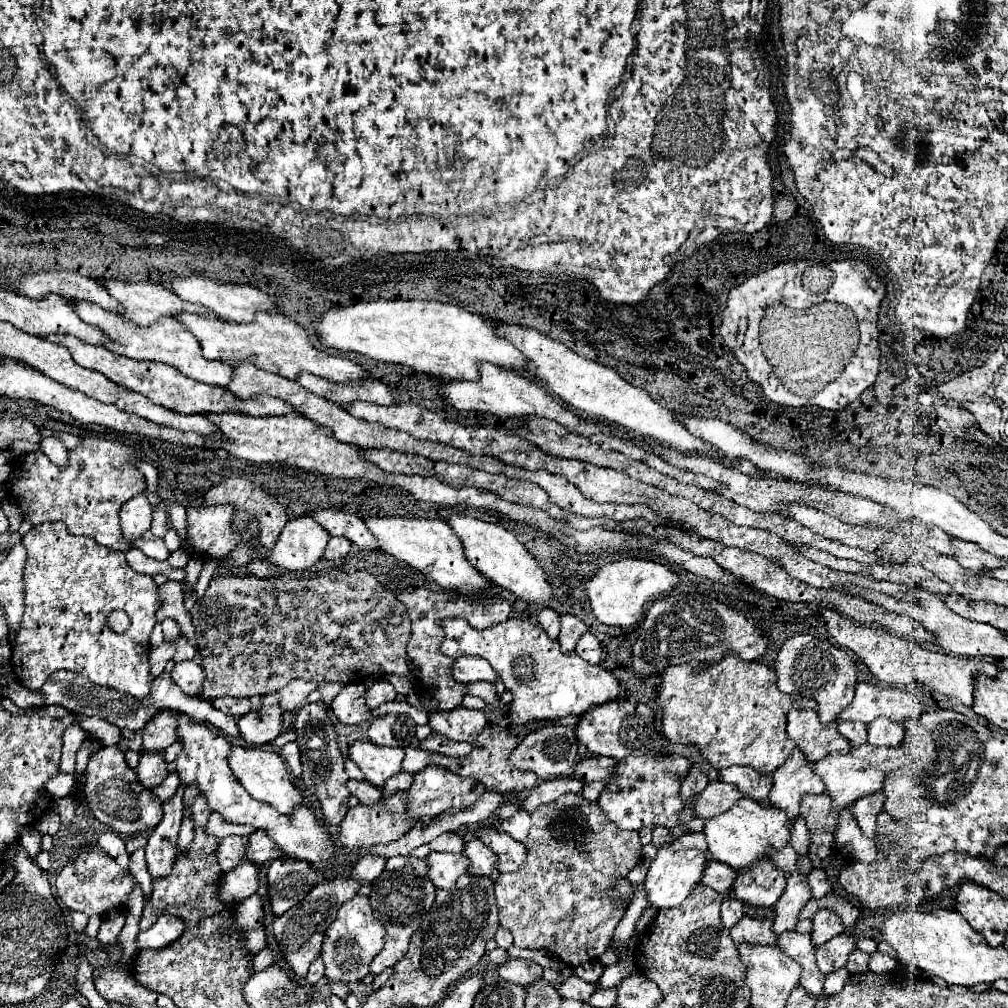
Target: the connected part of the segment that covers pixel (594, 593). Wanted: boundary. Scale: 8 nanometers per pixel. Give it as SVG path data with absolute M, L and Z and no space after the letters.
M621 559L601 567L597 575L589 581L587 593L593 613L601 623L627 627L641 617L647 601L657 601L665 597L675 587L675 583L677 583L675 573L663 563L653 563L643 559Z

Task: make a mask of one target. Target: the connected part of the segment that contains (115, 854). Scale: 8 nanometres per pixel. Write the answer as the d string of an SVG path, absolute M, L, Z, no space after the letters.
M111 831L101 833L101 835L99 835L99 847L101 847L109 857L113 857L123 869L129 867L129 855L127 855L127 851L125 851L125 841L123 841L117 833L111 833Z

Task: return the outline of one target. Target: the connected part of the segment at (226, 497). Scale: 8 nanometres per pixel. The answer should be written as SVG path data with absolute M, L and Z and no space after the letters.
M225 479L223 483L211 487L205 495L203 495L203 505L221 505L221 503L231 503L237 509L237 516L235 516L235 526L237 529L247 527L250 517L257 517L259 519L259 541L267 551L273 549L279 533L283 531L285 523L287 523L287 511L285 507L275 501L271 495L267 495L259 485L247 481L247 479Z

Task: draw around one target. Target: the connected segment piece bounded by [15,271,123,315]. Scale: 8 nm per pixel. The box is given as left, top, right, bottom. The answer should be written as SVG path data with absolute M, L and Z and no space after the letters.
M41 271L23 277L15 283L15 287L19 293L29 295L31 299L45 299L47 293L57 293L63 299L89 301L103 307L105 311L123 315L123 309L119 307L119 303L115 303L115 299L111 299L111 295L107 295L107 289L101 287L101 281L95 283L95 279L87 279L71 271Z

